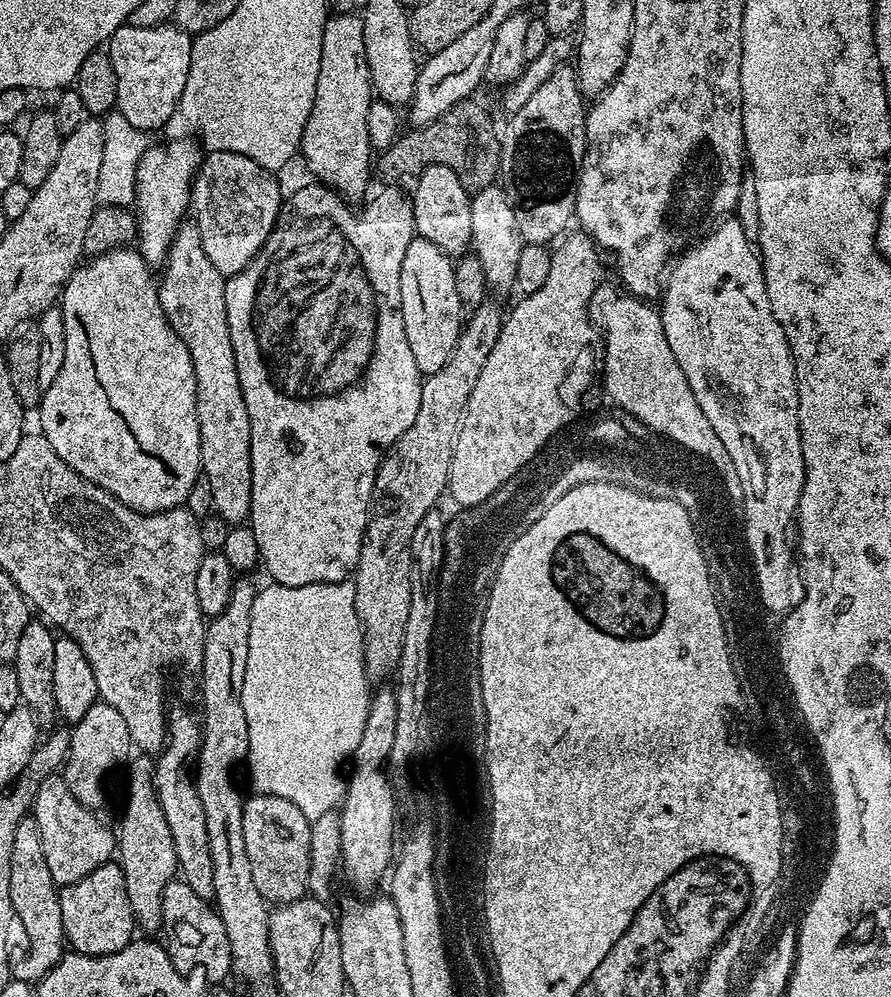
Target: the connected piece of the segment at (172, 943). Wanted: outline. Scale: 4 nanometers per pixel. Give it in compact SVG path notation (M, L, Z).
M174 878L162 890L164 907L163 935L168 935L166 947L174 966L181 970L201 968L212 980L224 980L233 975L232 943L226 934L226 926L220 913L209 901L198 898L190 886L179 878Z

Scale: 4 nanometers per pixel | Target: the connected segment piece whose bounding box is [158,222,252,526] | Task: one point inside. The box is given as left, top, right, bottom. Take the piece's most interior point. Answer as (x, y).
(192, 295)

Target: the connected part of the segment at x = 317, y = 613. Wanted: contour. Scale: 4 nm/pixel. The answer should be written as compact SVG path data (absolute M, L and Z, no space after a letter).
M352 582L342 584L311 584L310 586L282 586L269 583L269 588L261 587L254 598L254 610L250 610L250 654L246 658L246 678L242 682L242 710L246 710L248 727L248 759L246 768L252 771L252 784L257 793L266 796L286 798L298 806L298 810L315 814L336 800L335 792L341 791L342 784L336 781L336 771L340 763L353 755L362 740L363 728L367 724L370 705L370 681L364 666L364 630L360 627L356 612L356 585Z

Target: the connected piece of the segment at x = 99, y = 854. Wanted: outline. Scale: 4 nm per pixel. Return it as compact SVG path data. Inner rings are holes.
M55 774L45 778L38 787L37 798L30 805L30 812L38 822L38 830L42 834L42 854L46 854L46 867L50 869L50 878L58 886L78 882L78 878L86 878L90 870L109 863L116 852L116 834L110 827L107 828L102 821L96 817L93 809L82 806L74 794L66 786L63 775Z

